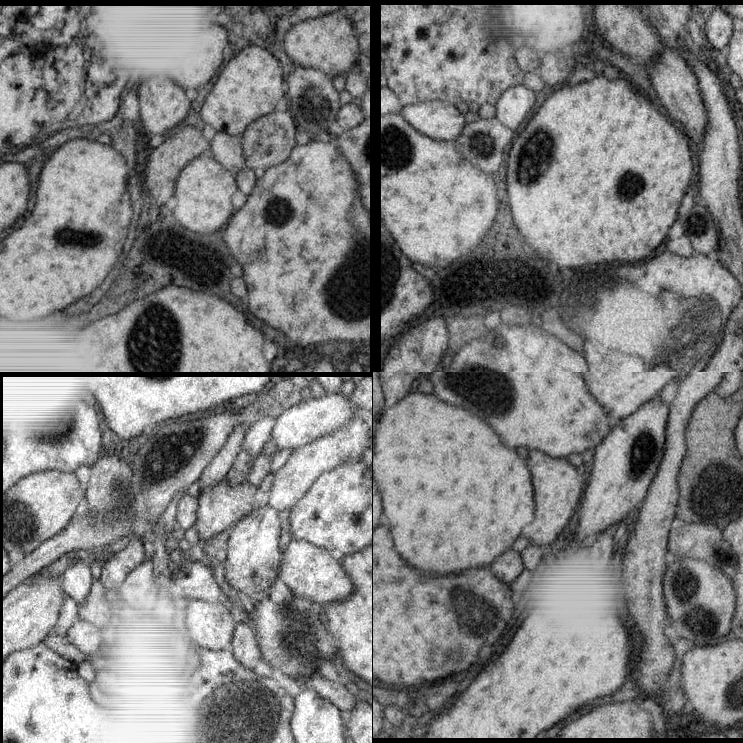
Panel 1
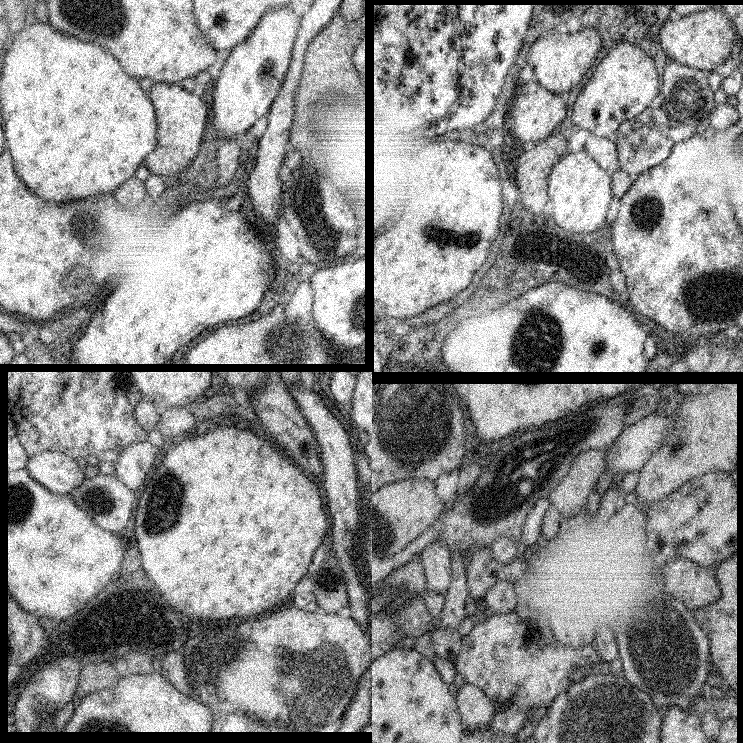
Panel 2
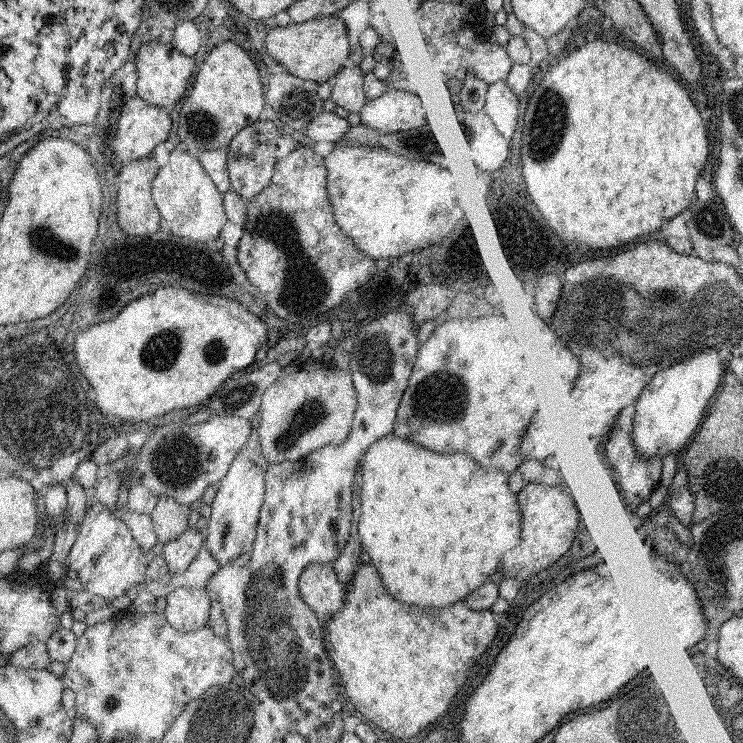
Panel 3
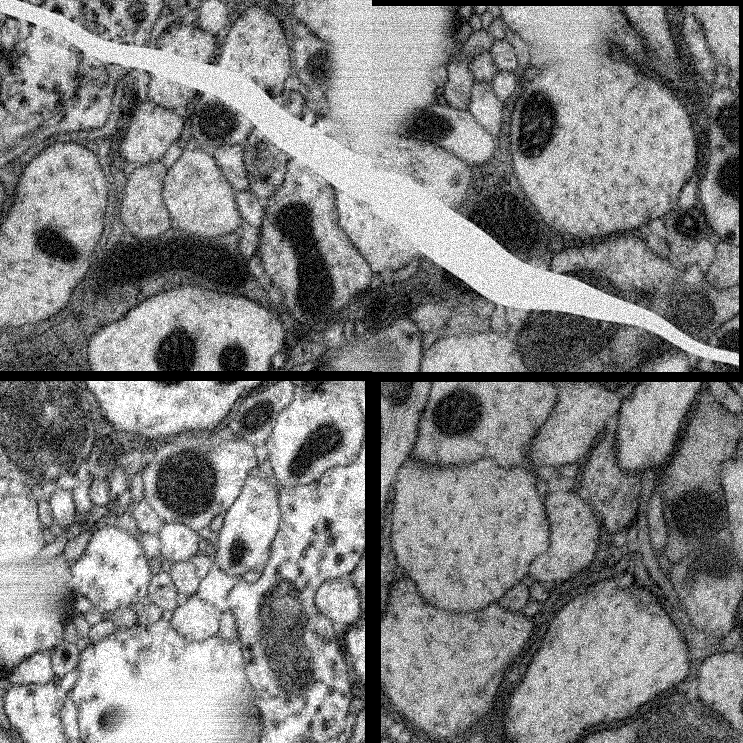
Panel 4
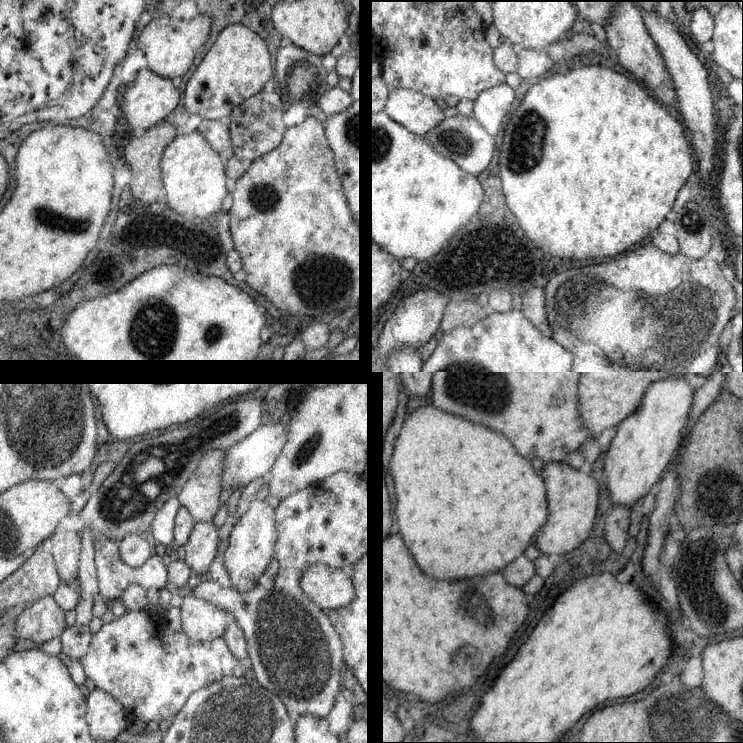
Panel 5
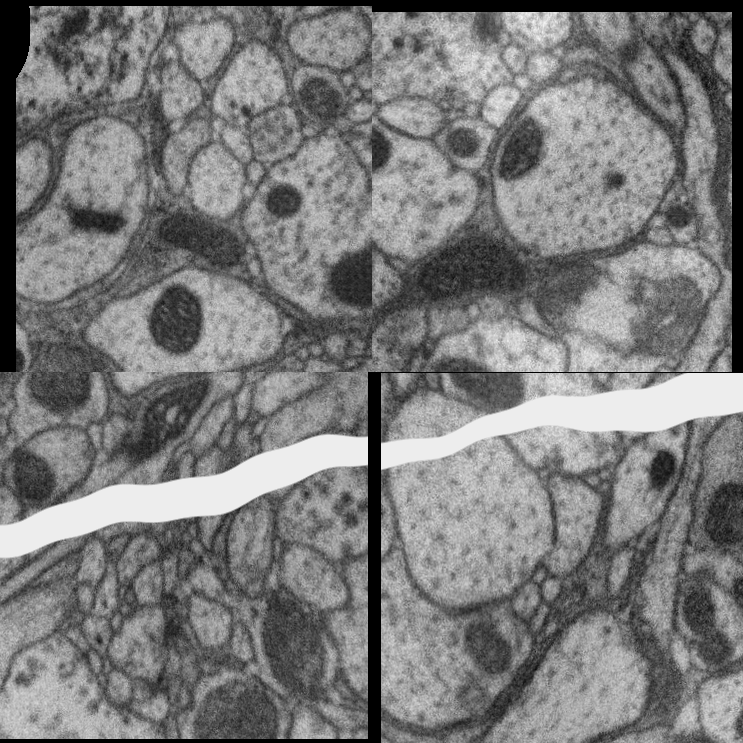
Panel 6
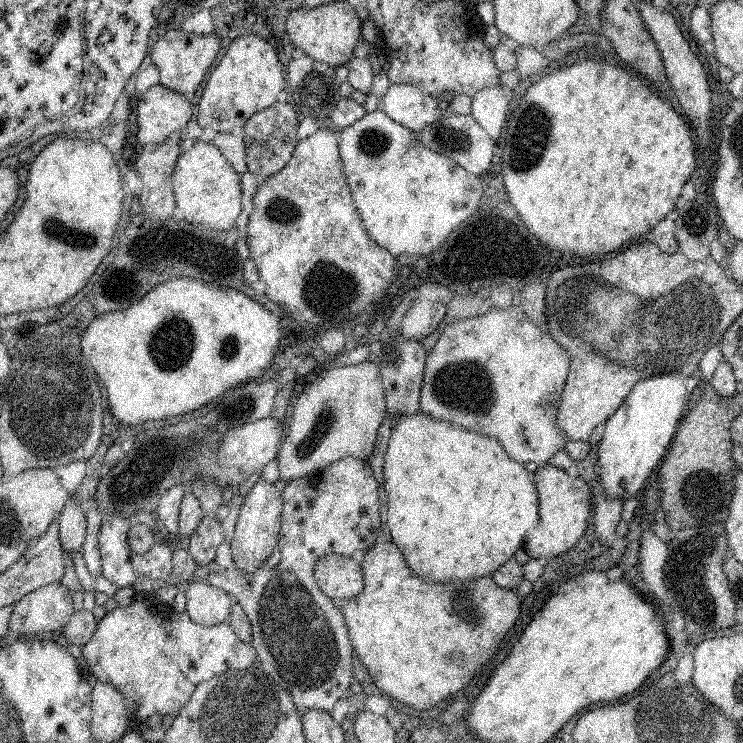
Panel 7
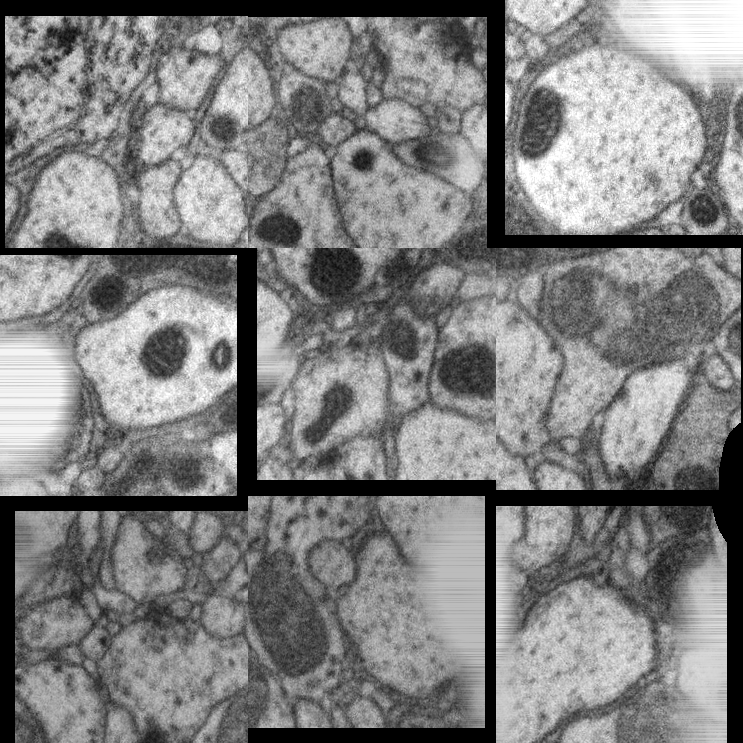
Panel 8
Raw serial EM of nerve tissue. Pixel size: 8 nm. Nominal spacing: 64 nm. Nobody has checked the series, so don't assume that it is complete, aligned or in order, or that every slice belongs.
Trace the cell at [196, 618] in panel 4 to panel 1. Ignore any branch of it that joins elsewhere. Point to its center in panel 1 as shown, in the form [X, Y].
[211, 625]

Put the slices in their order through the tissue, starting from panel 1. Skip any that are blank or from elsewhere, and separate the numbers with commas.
1, 6, 2, 5, 7, 8, 3, 4

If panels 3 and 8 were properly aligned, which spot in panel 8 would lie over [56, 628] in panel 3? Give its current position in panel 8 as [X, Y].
[91, 628]

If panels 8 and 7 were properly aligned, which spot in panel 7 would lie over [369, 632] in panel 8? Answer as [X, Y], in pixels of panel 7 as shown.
[380, 647]

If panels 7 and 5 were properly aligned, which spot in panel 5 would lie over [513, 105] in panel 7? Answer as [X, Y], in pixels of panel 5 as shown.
[512, 106]

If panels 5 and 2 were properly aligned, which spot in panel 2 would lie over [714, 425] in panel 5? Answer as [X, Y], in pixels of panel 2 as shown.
[325, 48]

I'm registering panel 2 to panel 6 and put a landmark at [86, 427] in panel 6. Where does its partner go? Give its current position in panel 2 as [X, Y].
[436, 478]

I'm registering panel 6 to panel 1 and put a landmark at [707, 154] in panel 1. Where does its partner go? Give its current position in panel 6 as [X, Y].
[689, 153]

